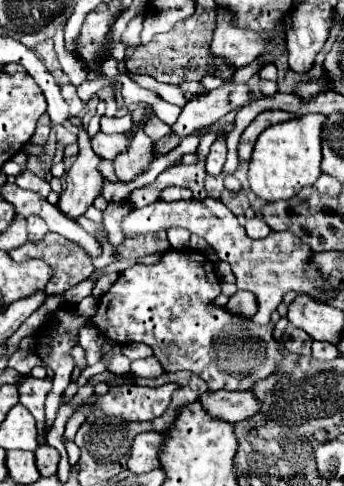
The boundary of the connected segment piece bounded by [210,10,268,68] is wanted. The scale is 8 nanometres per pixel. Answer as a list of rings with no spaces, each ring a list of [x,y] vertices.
[[[220,10],[218,28],[210,44],[210,54],[212,58],[224,58],[232,68],[242,68],[264,52],[266,40],[266,36],[232,26],[226,10]]]

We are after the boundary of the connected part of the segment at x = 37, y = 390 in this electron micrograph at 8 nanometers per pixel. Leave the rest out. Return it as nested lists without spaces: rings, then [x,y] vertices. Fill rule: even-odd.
[[[30,374],[22,376],[22,380],[16,384],[18,394],[20,394],[20,404],[24,404],[32,416],[36,418],[38,432],[44,432],[44,400],[52,388],[52,378],[46,376],[44,380],[38,380]]]

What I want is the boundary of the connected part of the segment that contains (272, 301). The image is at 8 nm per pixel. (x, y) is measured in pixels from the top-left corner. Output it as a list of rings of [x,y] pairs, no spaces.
[[[214,198],[188,200],[188,202],[156,200],[140,210],[130,210],[130,214],[122,218],[120,228],[124,236],[128,238],[140,236],[140,234],[142,236],[158,234],[170,228],[184,228],[190,234],[202,236],[208,242],[208,246],[214,248],[218,258],[232,266],[238,290],[248,290],[256,294],[258,312],[252,316],[252,322],[258,326],[270,322],[272,312],[282,302],[282,296],[290,290],[298,294],[308,294],[314,300],[322,300],[320,290],[324,290],[324,282],[316,266],[308,262],[308,258],[312,256],[312,250],[300,238],[296,238],[292,232],[270,232],[268,238],[252,240],[248,238],[246,230],[240,226],[236,214],[232,214],[220,200],[214,200]]]

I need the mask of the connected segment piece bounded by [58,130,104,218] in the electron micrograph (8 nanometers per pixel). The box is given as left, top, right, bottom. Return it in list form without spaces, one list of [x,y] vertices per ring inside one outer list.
[[[85,130],[79,133],[78,144],[76,162],[66,174],[66,184],[58,202],[58,208],[70,218],[78,218],[86,212],[86,208],[100,194],[100,186],[104,182],[102,174],[98,172],[102,158],[92,150],[91,144],[85,144]]]

